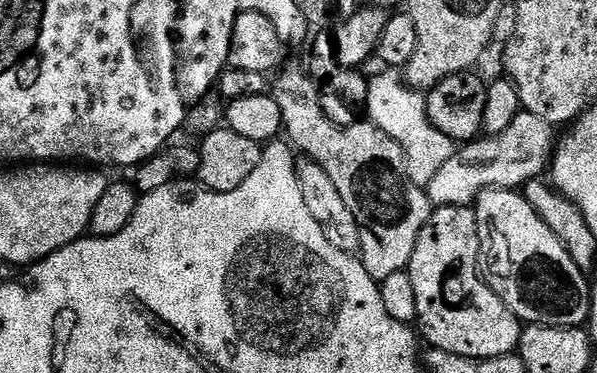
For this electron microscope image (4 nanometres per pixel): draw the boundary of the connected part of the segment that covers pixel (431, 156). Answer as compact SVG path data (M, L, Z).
M388 68L368 83L367 121L373 122L386 136L390 136L402 148L406 164L406 178L410 184L427 188L434 175L454 156L458 143L450 136L438 132L428 118L428 103L421 91L409 86L395 69Z

